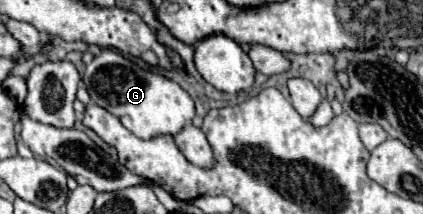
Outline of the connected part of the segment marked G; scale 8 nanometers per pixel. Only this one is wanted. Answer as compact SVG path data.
M108 48L94 56L94 60L86 66L82 84L94 104L120 118L120 122L142 140L152 140L160 134L176 134L194 118L194 102L176 82L160 74L146 72L120 52Z

